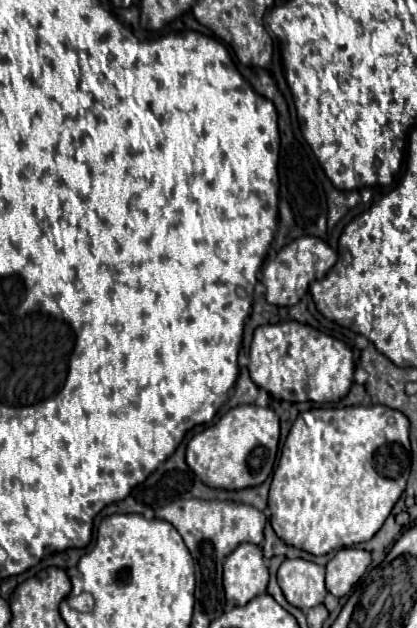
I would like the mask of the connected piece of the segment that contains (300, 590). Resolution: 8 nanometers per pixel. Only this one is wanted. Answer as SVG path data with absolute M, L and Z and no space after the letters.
M285 559L279 567L277 581L285 599L303 611L321 605L327 595L325 569L305 559Z

